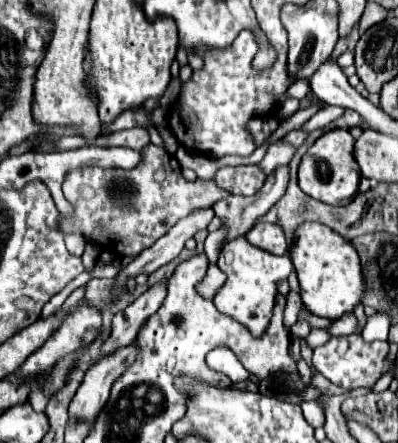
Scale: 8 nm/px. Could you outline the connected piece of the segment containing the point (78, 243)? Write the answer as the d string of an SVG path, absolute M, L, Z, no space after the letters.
M68 234L66 236L66 248L68 248L68 252L70 254L74 254L74 256L82 256L84 254L84 238L80 238L80 234Z

